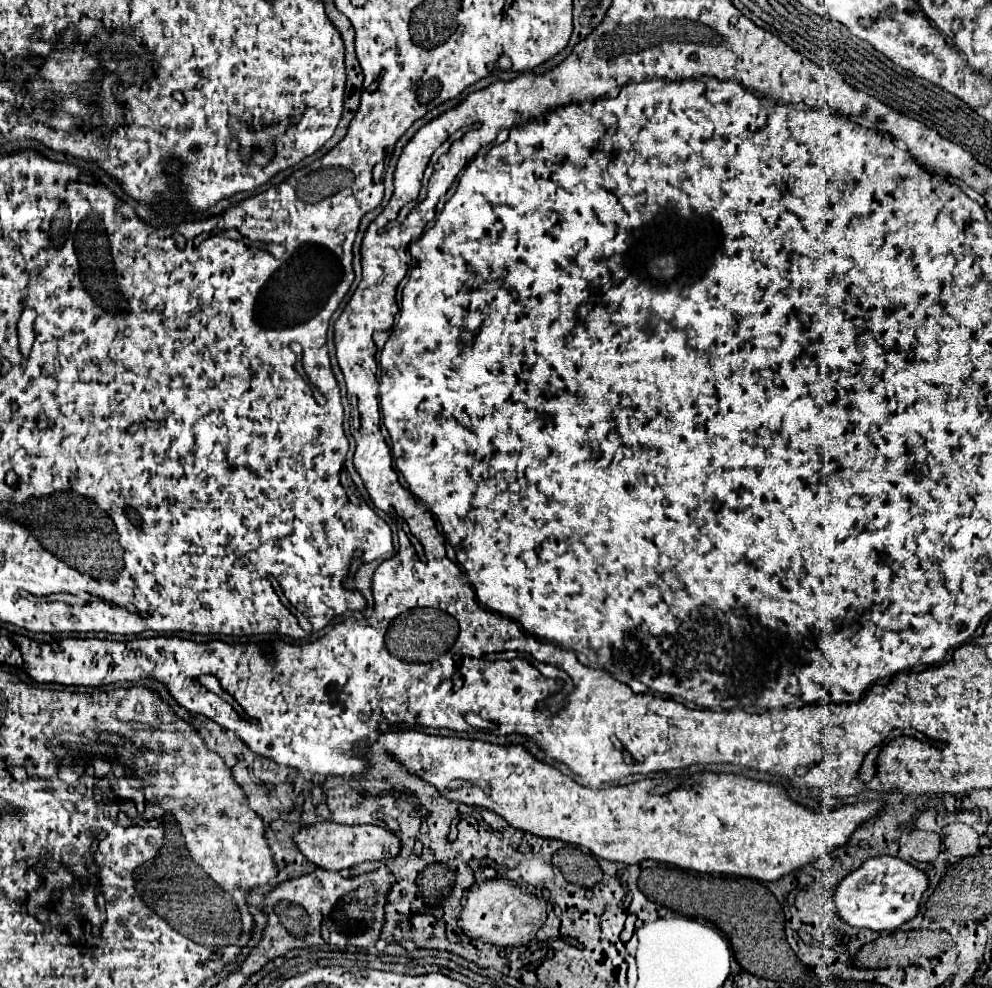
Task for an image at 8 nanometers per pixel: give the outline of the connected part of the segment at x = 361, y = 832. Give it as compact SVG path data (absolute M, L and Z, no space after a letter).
M324 821L324 823L304 825L294 835L292 841L308 861L312 861L316 867L326 871L342 871L364 861L392 859L400 851L398 837L376 825L340 825L340 823Z

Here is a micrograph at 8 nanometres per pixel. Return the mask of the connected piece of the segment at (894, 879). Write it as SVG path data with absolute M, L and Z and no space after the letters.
M876 857L864 861L854 873L850 873L834 891L834 903L842 921L858 929L872 931L896 931L906 921L914 919L920 909L924 891L928 889L928 877L918 867L898 857Z

